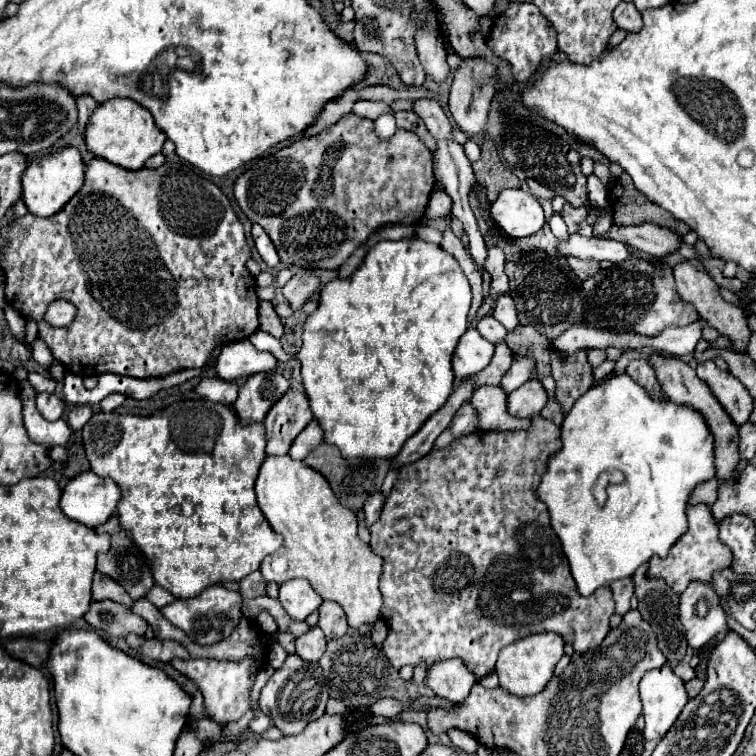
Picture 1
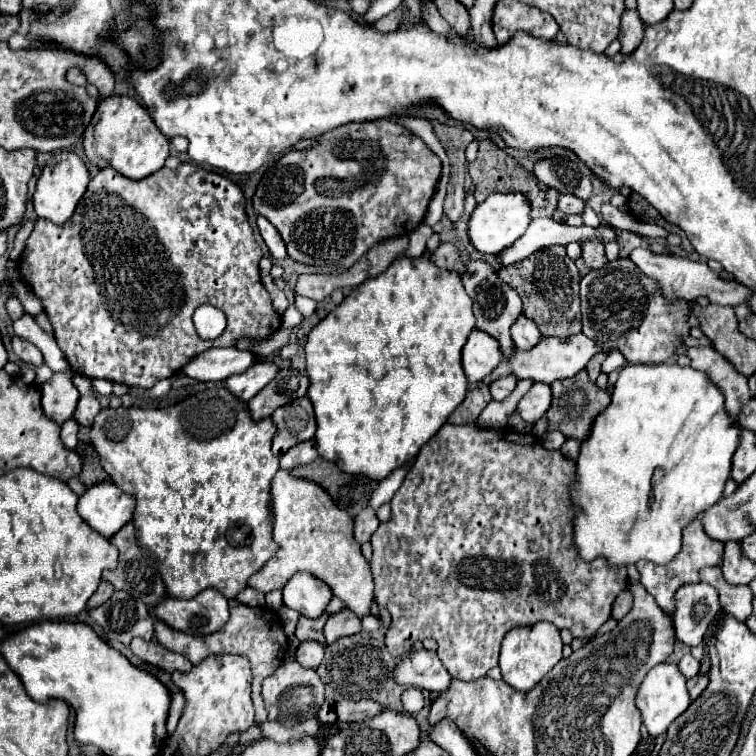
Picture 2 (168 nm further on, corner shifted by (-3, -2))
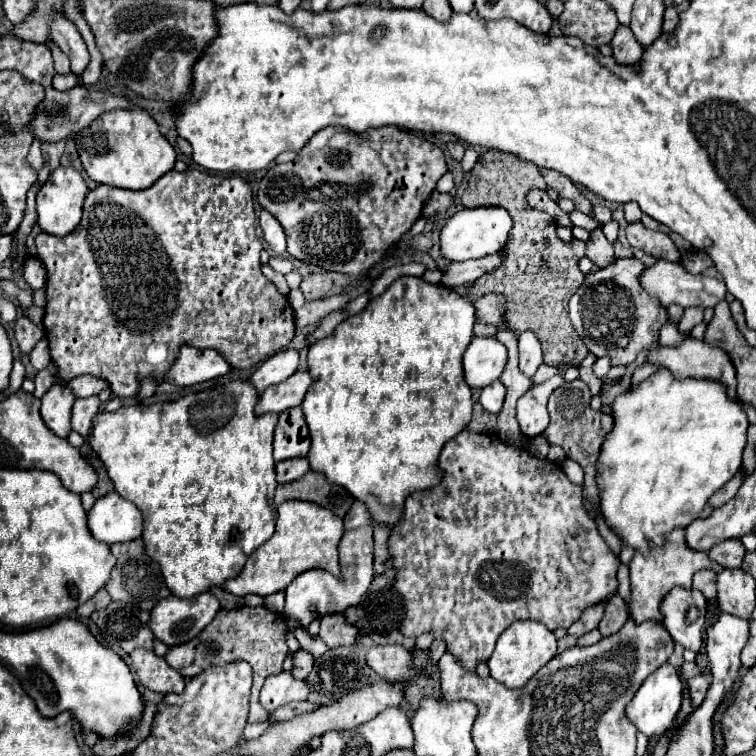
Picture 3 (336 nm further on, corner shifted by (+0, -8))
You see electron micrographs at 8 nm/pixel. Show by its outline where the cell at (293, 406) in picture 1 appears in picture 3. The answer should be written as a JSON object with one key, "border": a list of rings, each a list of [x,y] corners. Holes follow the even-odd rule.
{"border":[[[300,406],[290,408],[278,416],[274,430],[274,460],[288,460],[306,456],[310,450],[310,434]]]}

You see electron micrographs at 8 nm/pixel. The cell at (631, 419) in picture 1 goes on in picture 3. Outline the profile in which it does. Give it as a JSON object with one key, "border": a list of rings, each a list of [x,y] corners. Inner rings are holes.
{"border":[[[660,370],[642,384],[620,392],[612,404],[612,418],[614,426],[604,438],[596,462],[600,514],[622,544],[648,556],[650,542],[660,546],[668,532],[696,520],[708,498],[740,470],[748,418],[740,404],[726,396],[722,384],[712,380],[678,380],[668,370]]]}

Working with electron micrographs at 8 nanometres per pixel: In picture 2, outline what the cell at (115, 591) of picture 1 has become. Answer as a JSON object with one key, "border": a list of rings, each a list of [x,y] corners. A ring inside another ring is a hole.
{"border":[[[101,580],[99,582],[99,588],[97,588],[97,592],[89,598],[89,602],[87,602],[87,608],[91,610],[91,608],[97,608],[97,606],[101,606],[103,602],[107,602],[109,598],[111,598],[111,594],[113,594],[113,586],[109,584],[109,582],[105,582],[105,580]]]}

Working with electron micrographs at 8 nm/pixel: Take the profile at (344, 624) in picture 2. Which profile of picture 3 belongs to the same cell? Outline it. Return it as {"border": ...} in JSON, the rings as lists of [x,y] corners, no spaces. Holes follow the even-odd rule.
{"border":[[[328,614],[322,616],[322,626],[320,626],[320,638],[326,642],[328,648],[338,648],[338,646],[352,646],[356,636],[358,636],[358,628],[348,624],[344,614]]]}

